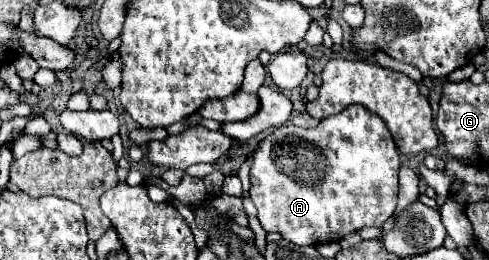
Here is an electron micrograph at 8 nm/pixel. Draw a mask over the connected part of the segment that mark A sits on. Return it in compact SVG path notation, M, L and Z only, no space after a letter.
M350 104L350 108L322 120L316 128L288 124L270 130L254 150L248 194L258 208L258 220L266 232L278 232L294 244L322 244L342 240L364 226L380 228L396 210L400 166L402 160L386 122L368 108L362 108L362 104Z

